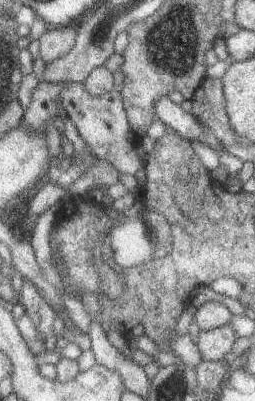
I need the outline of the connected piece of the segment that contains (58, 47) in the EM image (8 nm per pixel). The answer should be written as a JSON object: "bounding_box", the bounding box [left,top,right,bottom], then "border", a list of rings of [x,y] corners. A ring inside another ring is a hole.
{"bounding_box":[37,24,75,64],"border":[[[72,24],[61,28],[47,27],[37,39],[39,57],[48,64],[51,60],[64,56],[73,45],[75,34]]]}

